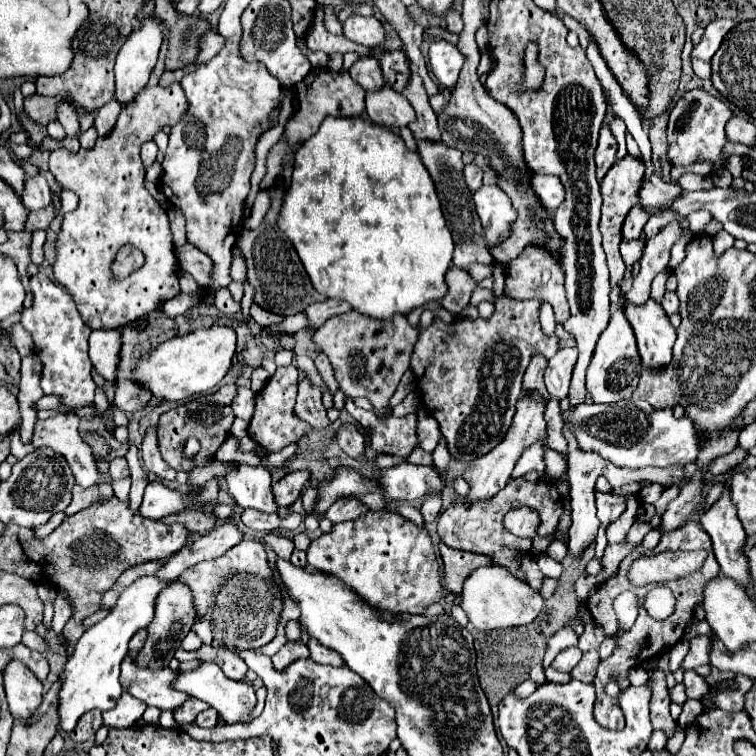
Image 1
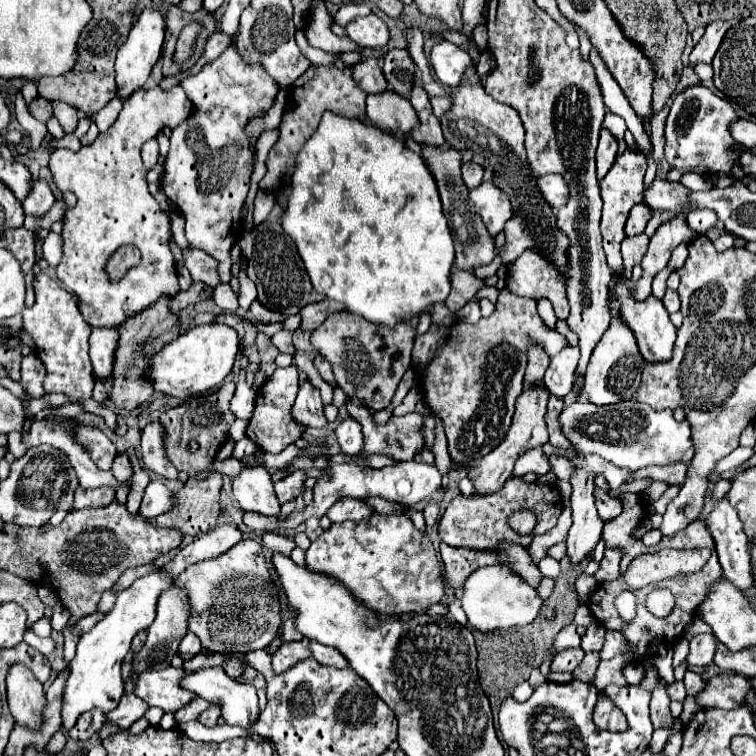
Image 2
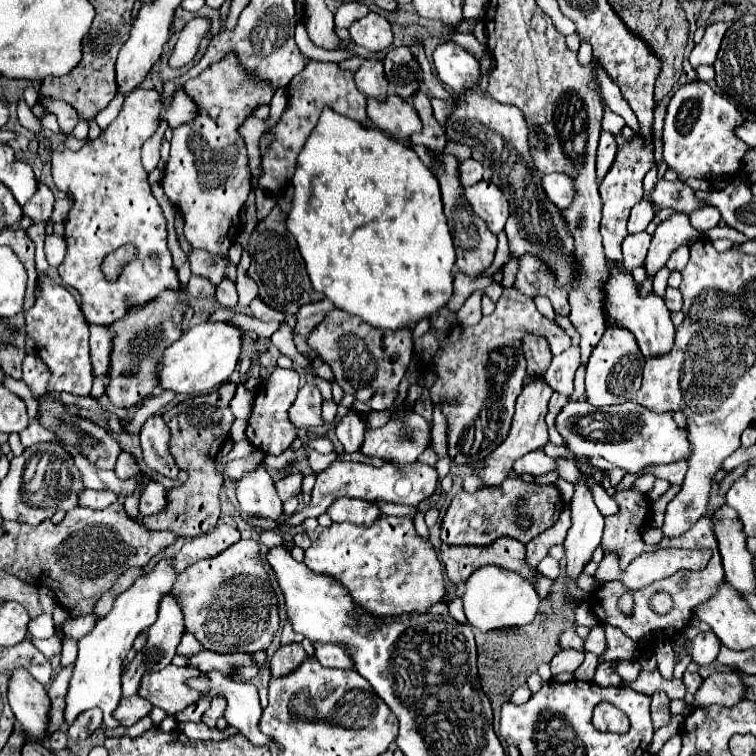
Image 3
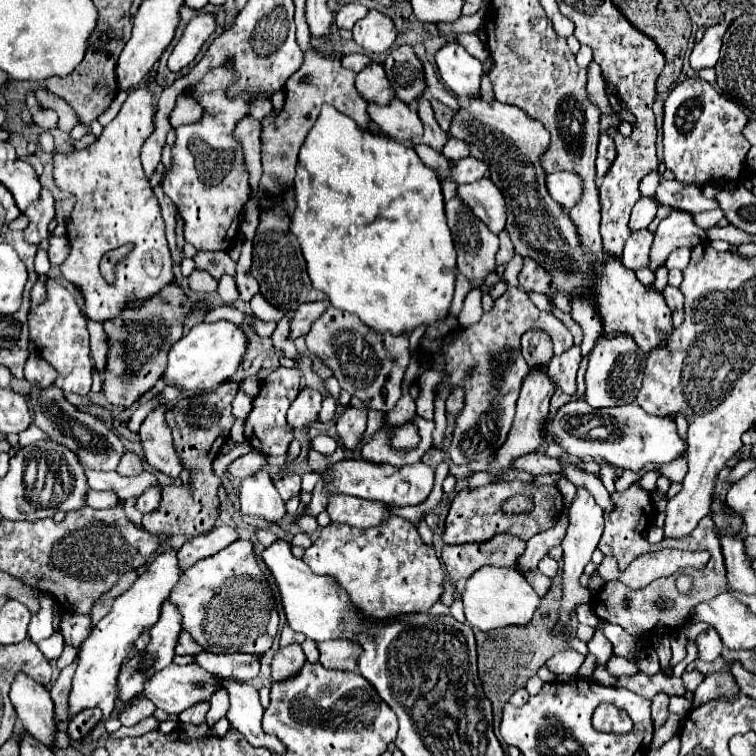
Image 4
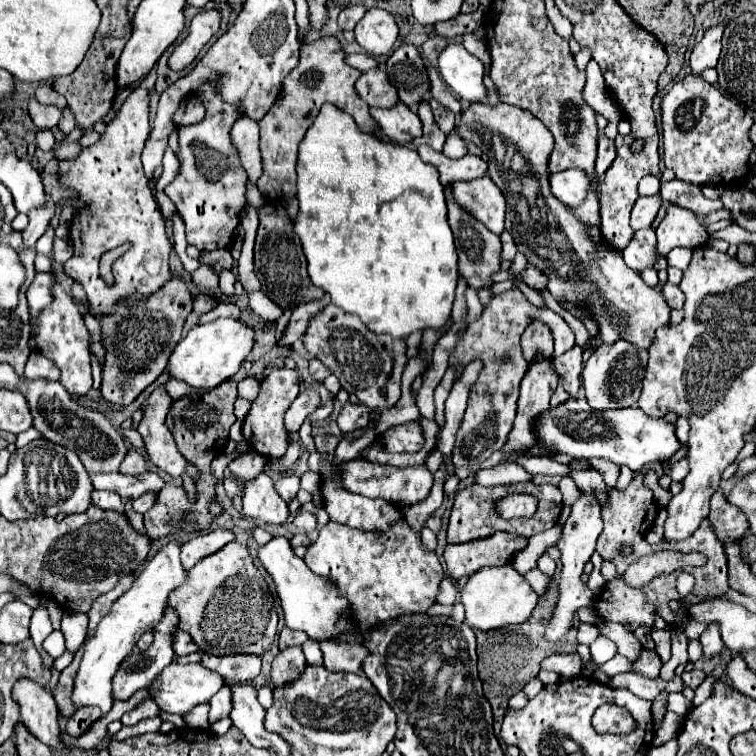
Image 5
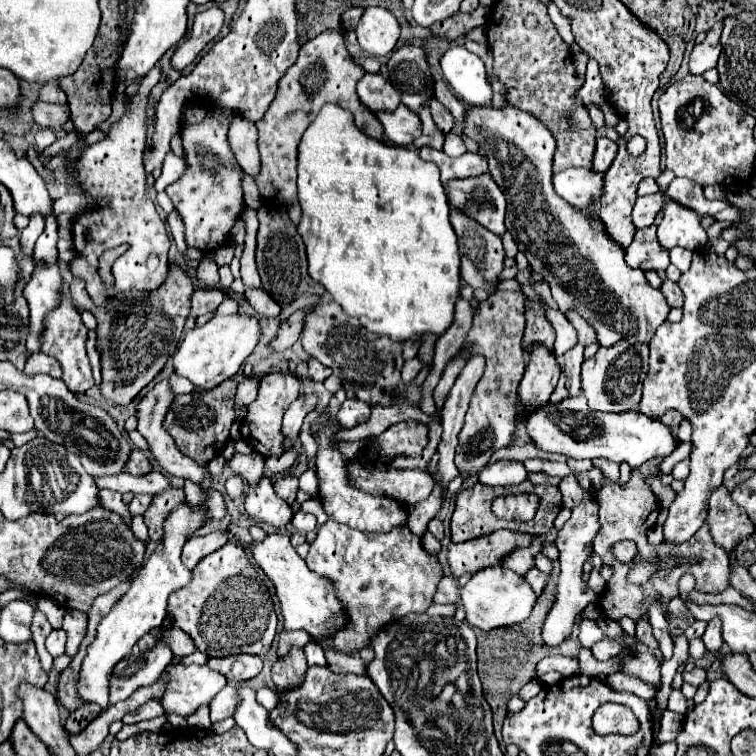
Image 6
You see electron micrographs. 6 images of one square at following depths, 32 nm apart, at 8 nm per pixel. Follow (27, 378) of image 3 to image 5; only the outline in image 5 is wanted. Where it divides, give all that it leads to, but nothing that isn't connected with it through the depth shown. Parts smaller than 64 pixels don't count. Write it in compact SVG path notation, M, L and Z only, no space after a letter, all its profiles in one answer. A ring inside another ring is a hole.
M32 352L28 362L26 362L26 370L24 370L26 378L36 378L36 376L46 376L50 380L58 380L60 378L60 368L56 368L56 364L52 364L52 360L48 360L44 354L40 352Z

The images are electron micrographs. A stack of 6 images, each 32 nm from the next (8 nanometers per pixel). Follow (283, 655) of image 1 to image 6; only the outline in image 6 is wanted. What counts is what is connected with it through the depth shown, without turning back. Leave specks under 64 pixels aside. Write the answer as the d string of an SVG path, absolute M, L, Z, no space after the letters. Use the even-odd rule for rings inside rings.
M292 648L286 658L278 660L272 666L272 680L276 684L276 690L286 692L300 686L300 682L304 682L306 670L308 670L308 664L306 664L304 652L300 648Z

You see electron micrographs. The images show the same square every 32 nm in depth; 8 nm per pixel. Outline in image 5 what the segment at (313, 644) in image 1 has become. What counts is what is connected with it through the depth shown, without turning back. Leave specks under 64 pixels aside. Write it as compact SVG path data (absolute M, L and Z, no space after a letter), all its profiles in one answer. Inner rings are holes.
M336 640L320 642L320 648L324 652L324 666L332 672L360 672L360 660L368 656L368 648L358 644L340 644Z

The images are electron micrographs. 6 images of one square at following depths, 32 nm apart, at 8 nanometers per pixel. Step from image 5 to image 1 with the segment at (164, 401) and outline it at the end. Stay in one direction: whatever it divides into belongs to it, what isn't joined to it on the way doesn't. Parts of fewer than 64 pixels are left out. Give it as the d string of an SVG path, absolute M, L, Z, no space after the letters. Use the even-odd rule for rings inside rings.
M150 426L146 430L140 450L142 450L142 462L144 462L144 466L146 466L148 472L154 472L162 480L174 480L176 478L176 470L160 454L156 426Z

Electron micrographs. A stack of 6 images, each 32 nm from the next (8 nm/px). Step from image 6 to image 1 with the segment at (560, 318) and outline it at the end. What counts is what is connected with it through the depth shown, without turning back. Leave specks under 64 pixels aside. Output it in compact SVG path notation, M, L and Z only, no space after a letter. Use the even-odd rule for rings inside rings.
M502 294L494 304L494 314L490 318L478 318L476 322L456 318L452 324L444 324L434 320L424 332L420 332L412 352L410 368L418 378L422 404L438 420L440 430L446 436L448 450L456 460L474 460L500 444L512 424L516 400L523 392L523 376L532 352L542 352L546 358L552 358L560 348L558 336L546 336L540 326L540 300L508 300Z

